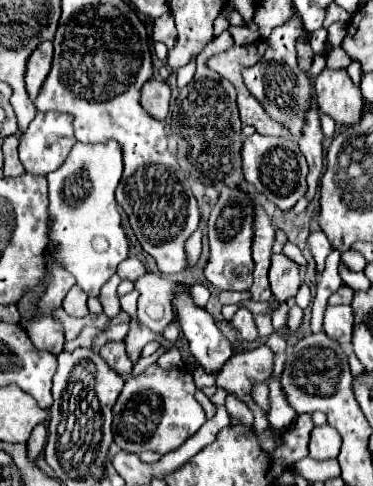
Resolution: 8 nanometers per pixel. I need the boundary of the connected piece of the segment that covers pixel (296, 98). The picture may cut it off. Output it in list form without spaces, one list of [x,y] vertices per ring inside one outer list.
[[[299,16],[291,18],[285,26],[279,26],[271,32],[269,36],[269,50],[265,52],[265,56],[251,68],[243,70],[243,80],[247,90],[263,104],[263,108],[267,108],[267,114],[285,124],[293,136],[301,134],[303,128],[303,114],[309,106],[309,98],[313,94],[313,84],[309,82],[309,78],[299,70],[297,64],[297,38],[303,32]]]

